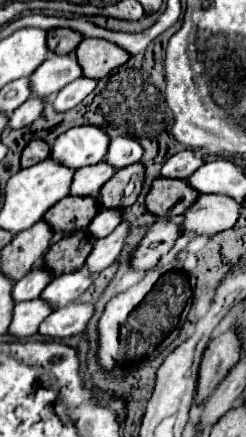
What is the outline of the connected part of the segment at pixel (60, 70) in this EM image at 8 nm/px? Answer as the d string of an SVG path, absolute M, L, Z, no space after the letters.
M74 53L68 55L48 55L48 59L30 75L30 91L34 97L48 99L56 95L62 87L82 77L80 65L76 65Z

